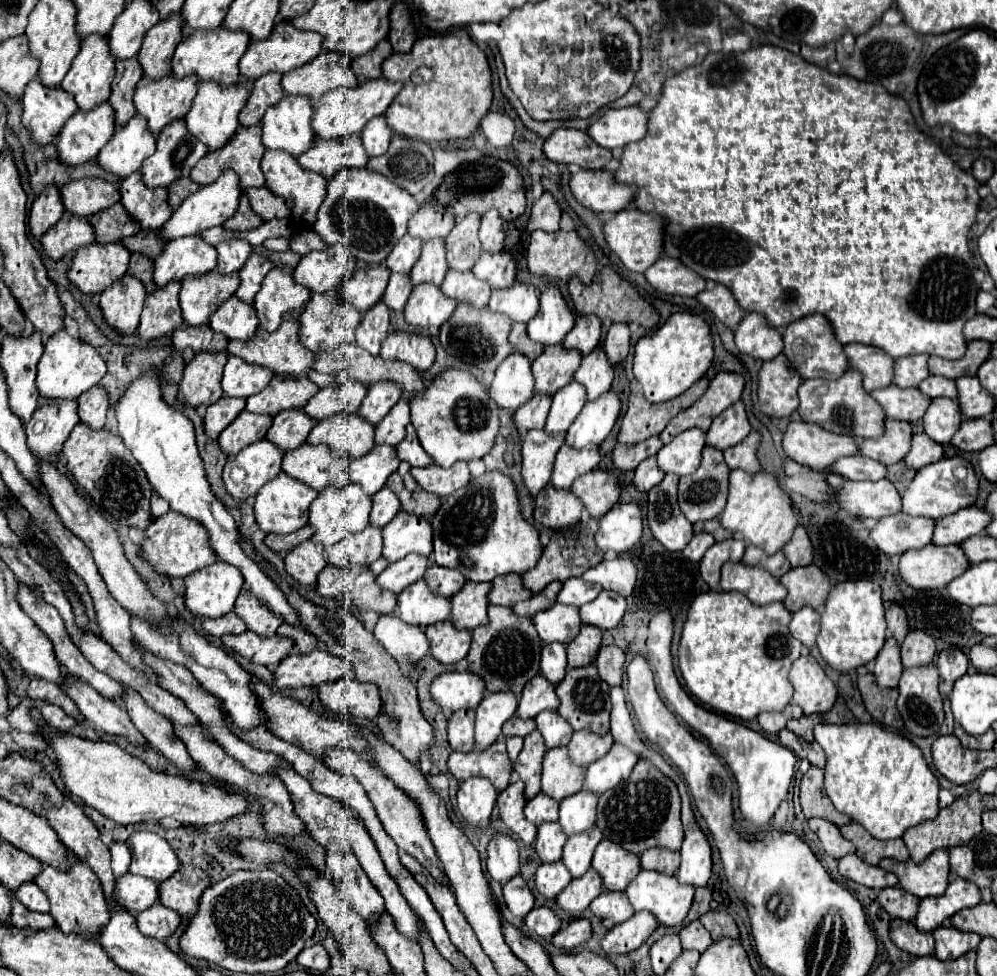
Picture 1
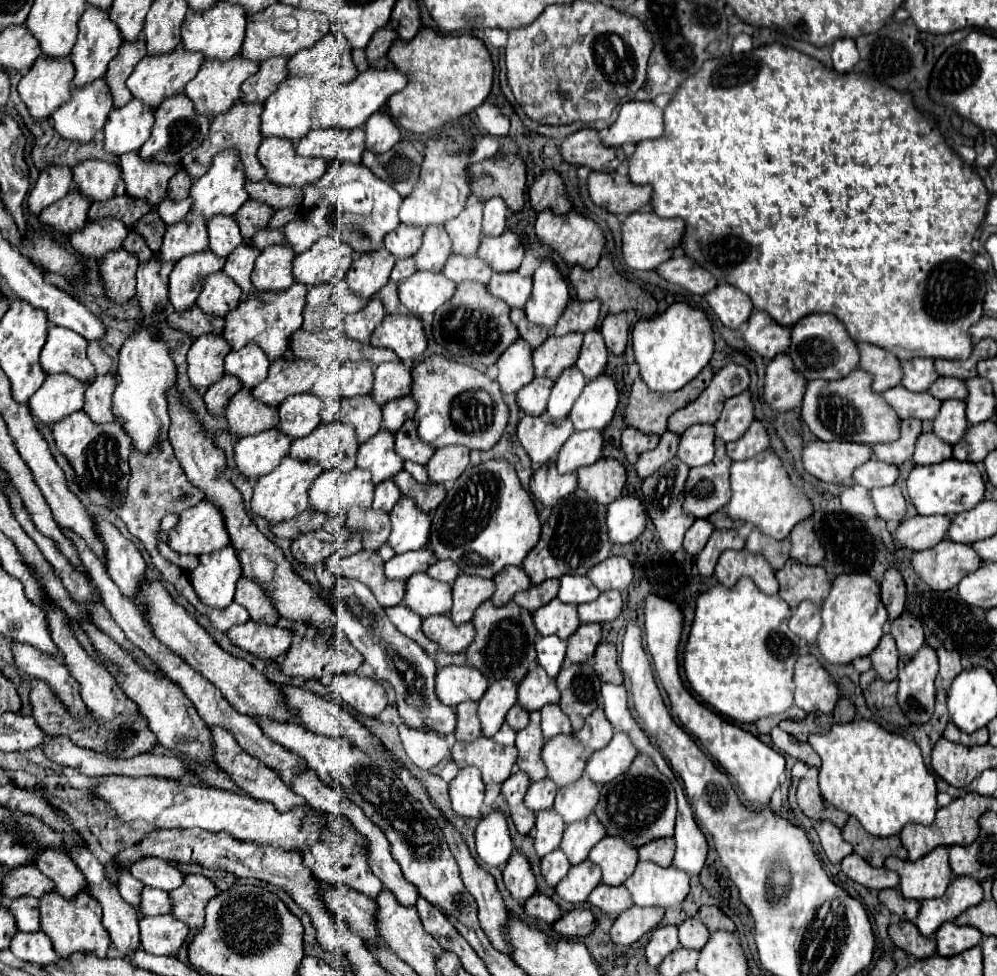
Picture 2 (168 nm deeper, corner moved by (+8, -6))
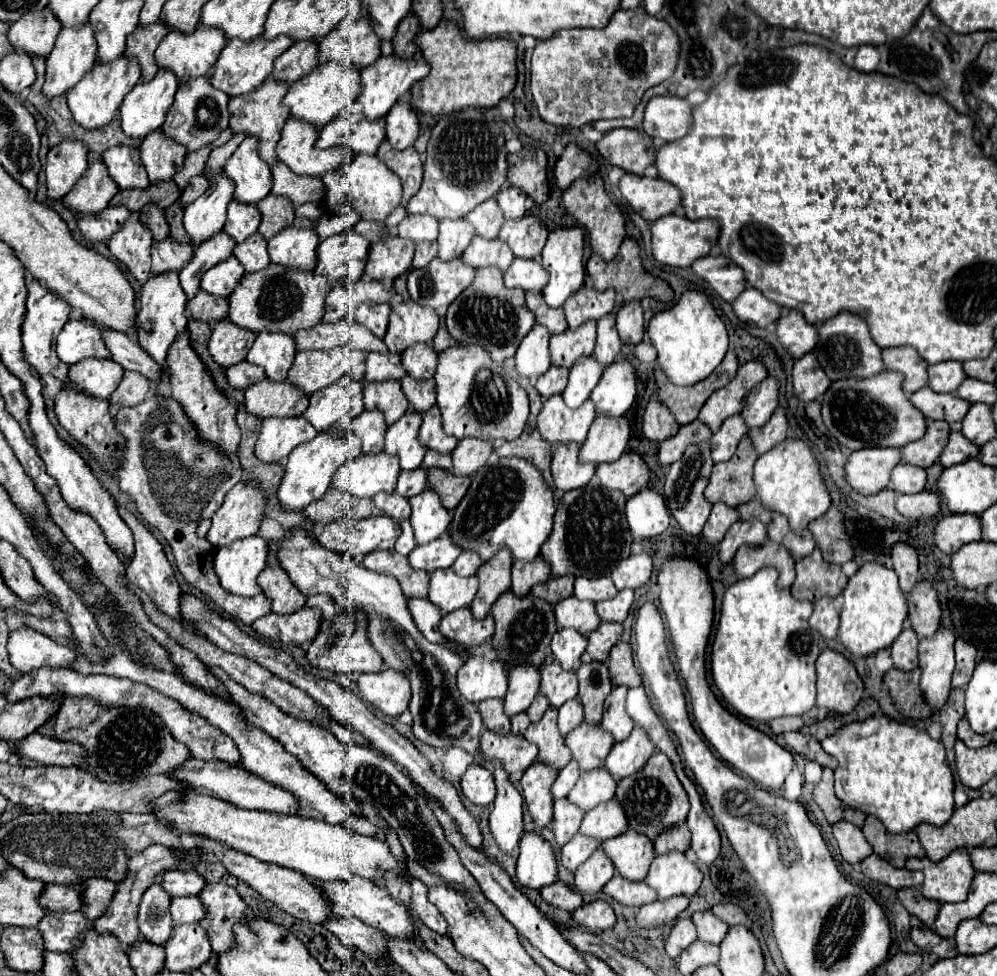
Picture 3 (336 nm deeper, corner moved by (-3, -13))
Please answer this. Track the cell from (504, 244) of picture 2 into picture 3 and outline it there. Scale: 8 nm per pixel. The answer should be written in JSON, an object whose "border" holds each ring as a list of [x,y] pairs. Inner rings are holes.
{"border":[[[523,216],[521,220],[507,220],[499,232],[515,258],[539,260],[547,240],[547,228],[535,216]]]}

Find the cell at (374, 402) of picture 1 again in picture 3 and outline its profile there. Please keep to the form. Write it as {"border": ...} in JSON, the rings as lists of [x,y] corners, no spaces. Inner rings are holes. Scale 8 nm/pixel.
{"border":[[[415,344],[401,354],[401,362],[407,370],[407,376],[413,380],[429,380],[435,376],[437,352],[427,344]]]}

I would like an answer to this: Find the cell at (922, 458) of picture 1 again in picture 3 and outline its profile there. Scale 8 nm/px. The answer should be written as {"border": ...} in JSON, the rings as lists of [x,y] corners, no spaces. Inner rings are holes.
{"border":[[[951,432],[947,446],[945,446],[943,454],[939,456],[939,464],[943,468],[947,468],[953,464],[961,464],[969,458],[977,458],[977,454],[979,454],[979,446],[969,444],[961,432]]]}

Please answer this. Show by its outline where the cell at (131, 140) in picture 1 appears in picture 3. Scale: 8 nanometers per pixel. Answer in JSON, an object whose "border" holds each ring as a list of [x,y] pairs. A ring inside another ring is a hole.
{"border":[[[159,70],[153,80],[137,84],[121,104],[121,128],[131,138],[145,138],[163,128],[179,84],[169,70]]]}

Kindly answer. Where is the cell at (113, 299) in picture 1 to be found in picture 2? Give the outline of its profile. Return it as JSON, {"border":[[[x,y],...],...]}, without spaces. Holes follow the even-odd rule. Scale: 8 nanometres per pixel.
{"border":[[[124,247],[108,251],[102,259],[102,279],[106,283],[106,293],[116,303],[126,303],[130,297],[136,295],[136,269],[138,257]]]}

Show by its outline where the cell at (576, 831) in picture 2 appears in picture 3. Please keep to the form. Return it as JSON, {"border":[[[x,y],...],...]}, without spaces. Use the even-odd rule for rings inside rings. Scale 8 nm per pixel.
{"border":[[[615,798],[605,804],[599,804],[597,808],[593,808],[591,812],[587,812],[583,816],[579,832],[583,836],[591,836],[599,844],[603,844],[609,838],[615,838],[615,836],[621,836],[623,832],[627,832],[625,812],[617,804]]]}

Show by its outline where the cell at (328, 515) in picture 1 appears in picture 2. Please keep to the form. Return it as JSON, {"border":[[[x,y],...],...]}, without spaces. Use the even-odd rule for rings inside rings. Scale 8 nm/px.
{"border":[[[354,467],[348,473],[330,469],[316,477],[308,495],[310,507],[326,513],[328,519],[332,519],[340,517],[340,513],[348,511],[352,505],[370,507],[374,499],[374,483],[370,471],[366,469]]]}

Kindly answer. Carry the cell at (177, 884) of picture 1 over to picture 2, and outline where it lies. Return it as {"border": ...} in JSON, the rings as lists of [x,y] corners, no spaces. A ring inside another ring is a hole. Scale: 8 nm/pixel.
{"border":[[[188,875],[184,885],[172,893],[174,895],[172,915],[176,919],[184,921],[190,929],[202,929],[202,925],[204,925],[204,907],[218,893],[220,893],[218,887],[208,877]]]}

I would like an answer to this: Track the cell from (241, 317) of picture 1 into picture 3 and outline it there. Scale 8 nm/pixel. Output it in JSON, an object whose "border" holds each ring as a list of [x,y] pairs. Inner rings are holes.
{"border":[[[231,256],[223,264],[217,264],[215,268],[211,268],[203,274],[201,288],[205,292],[209,292],[211,296],[229,298],[231,292],[237,288],[239,280],[243,278],[243,274],[245,274],[243,266],[239,264],[239,260],[235,260],[235,256]]]}

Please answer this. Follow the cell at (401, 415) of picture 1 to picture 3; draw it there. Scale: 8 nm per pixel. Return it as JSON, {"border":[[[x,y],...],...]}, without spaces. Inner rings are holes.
{"border":[[[409,376],[401,380],[401,388],[405,398],[409,400],[409,410],[417,414],[425,414],[433,404],[435,404],[435,382],[425,380],[425,382],[415,382]]]}

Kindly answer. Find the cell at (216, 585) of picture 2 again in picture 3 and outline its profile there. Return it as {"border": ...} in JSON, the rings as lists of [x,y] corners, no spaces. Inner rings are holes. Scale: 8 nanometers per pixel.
{"border":[[[261,536],[237,540],[215,552],[215,574],[225,592],[235,596],[257,596],[259,572],[267,564],[267,544]]]}

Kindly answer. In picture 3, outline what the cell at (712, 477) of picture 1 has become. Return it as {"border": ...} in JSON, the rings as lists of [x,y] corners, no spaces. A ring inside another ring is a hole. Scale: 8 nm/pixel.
{"border":[[[743,436],[743,440],[737,446],[737,452],[731,460],[715,464],[709,484],[705,488],[705,498],[709,504],[723,502],[729,508],[735,508],[739,504],[745,504],[753,500],[755,486],[753,486],[753,464],[757,460],[757,454],[753,452],[749,436]]]}

